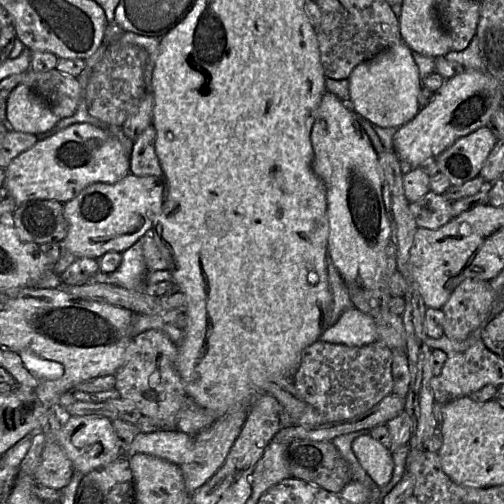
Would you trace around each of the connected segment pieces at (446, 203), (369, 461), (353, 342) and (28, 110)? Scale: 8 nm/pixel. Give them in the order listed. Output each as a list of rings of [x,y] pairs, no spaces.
[[[429,191],[424,197],[409,204],[418,228],[437,229],[452,218],[452,202],[443,194]]]
[[[363,434],[353,441],[352,450],[378,488],[382,488],[391,480],[394,460],[389,449],[369,434]]]
[[[356,308],[346,310],[338,321],[325,330],[320,341],[361,347],[378,340],[373,319]]]
[[[23,83],[6,100],[6,123],[14,131],[36,135],[52,129],[59,120],[49,104]]]

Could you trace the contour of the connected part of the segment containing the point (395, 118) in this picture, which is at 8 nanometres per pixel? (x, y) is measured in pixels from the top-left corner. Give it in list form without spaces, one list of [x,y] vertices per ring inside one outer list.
[[[400,42],[359,64],[349,80],[350,99],[356,112],[382,128],[399,128],[419,112],[419,93],[422,81],[414,61],[413,51]]]

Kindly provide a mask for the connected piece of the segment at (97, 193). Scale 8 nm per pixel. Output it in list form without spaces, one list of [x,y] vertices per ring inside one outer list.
[[[132,173],[113,184],[96,182],[88,185],[63,205],[68,224],[63,246],[76,258],[98,259],[108,252],[124,252],[152,229],[154,217],[164,202],[164,189],[162,177],[141,177]]]

